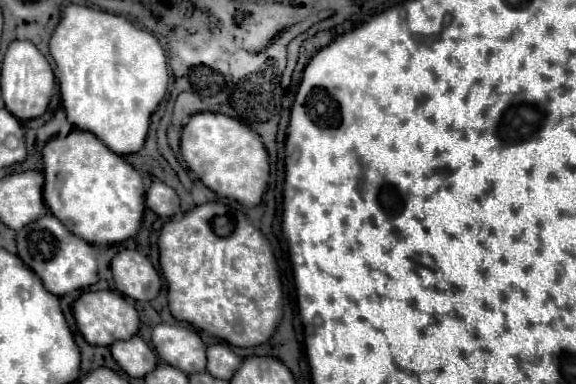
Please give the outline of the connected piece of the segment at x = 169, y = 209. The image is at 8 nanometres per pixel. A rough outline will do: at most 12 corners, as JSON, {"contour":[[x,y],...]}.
{"contour":[[154,181],[146,205],[160,217],[172,217],[180,199],[172,187]]}

